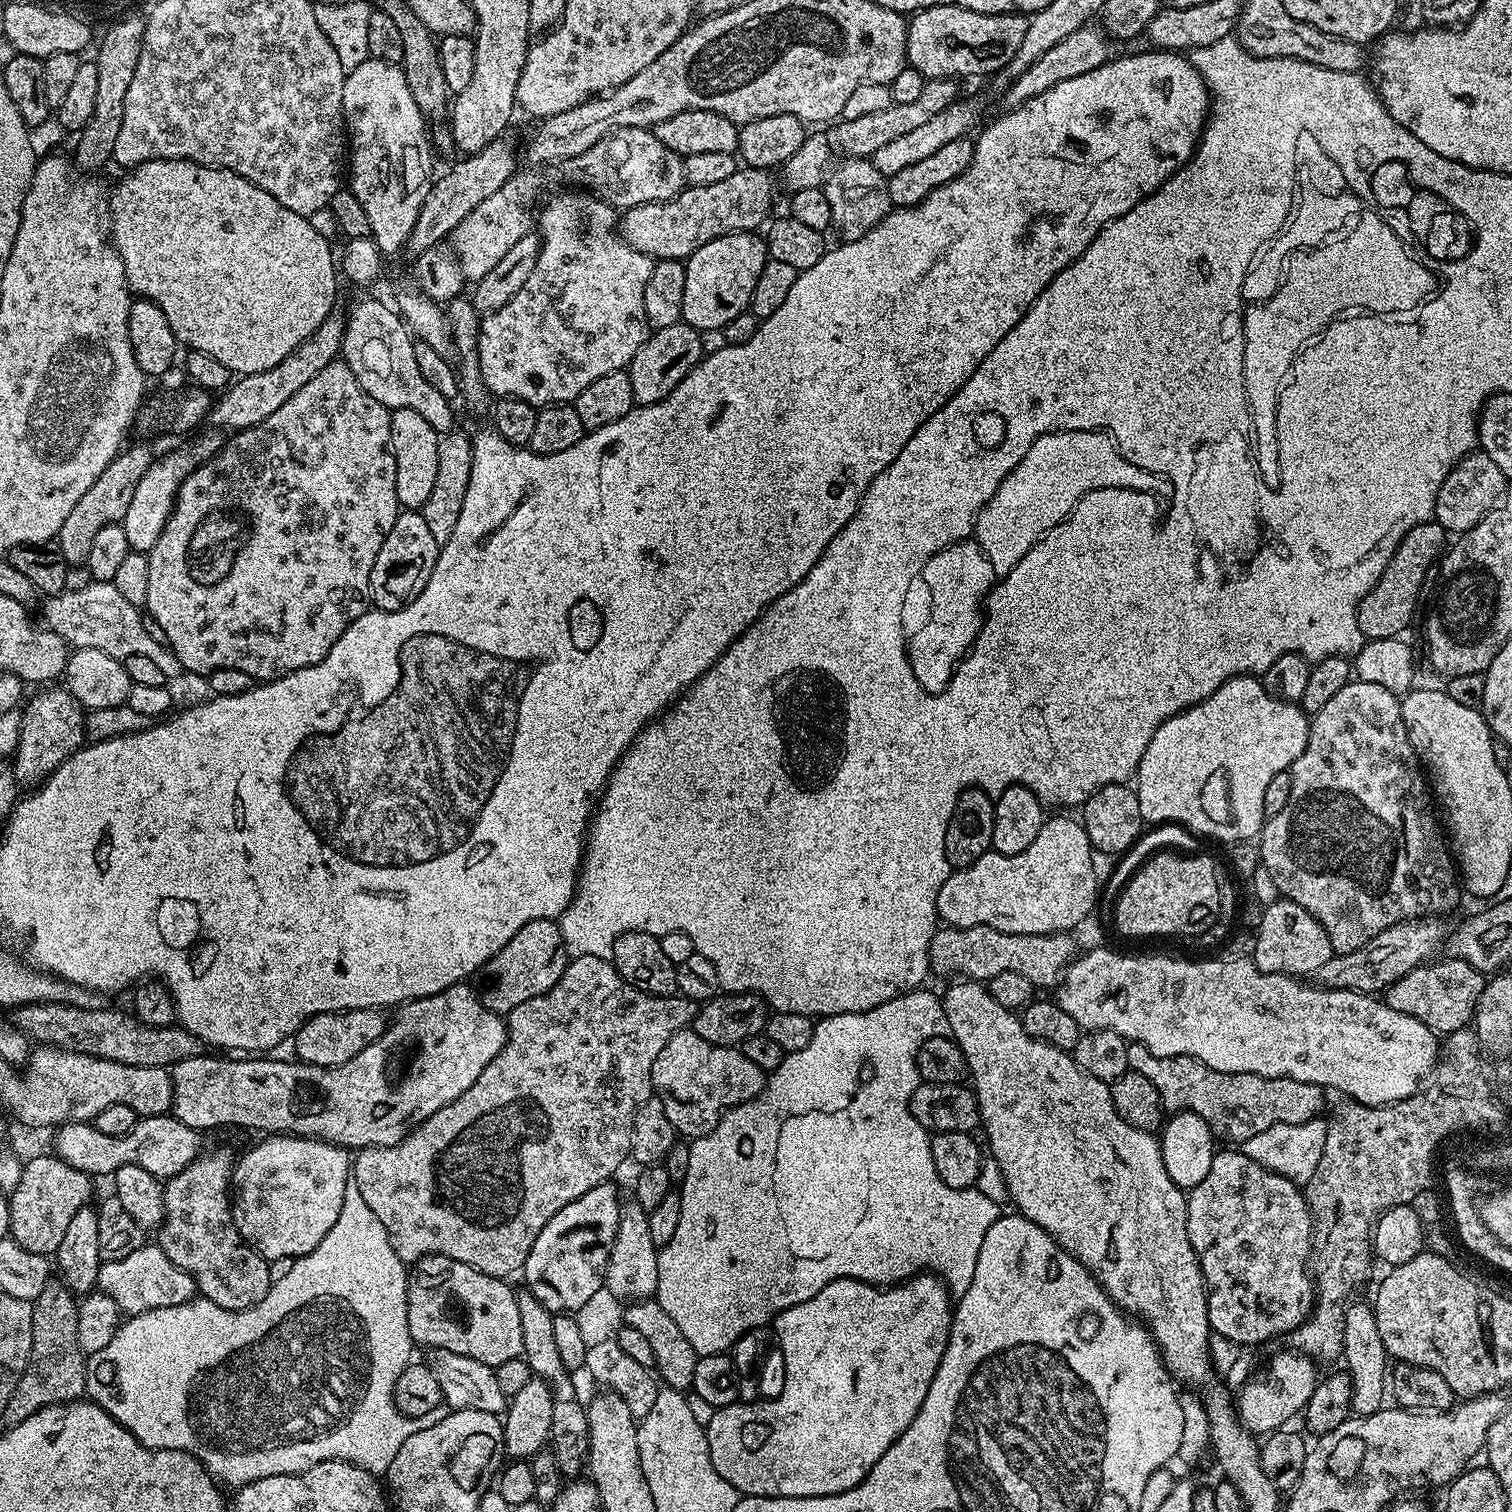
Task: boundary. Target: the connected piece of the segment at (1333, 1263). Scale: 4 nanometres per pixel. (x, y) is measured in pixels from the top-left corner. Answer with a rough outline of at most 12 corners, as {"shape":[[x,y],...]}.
{"shape":[[1468,1030],[1425,1088],[1328,1120],[1306,1185],[1314,1303],[1291,1347],[1341,1359],[1372,1229],[1454,1132],[1500,1129]]}

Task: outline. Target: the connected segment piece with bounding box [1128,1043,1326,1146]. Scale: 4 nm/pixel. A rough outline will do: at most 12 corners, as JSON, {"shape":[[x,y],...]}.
{"shape":[[1128,1045],[1169,1113],[1245,1140],[1317,1119],[1325,1089]]}

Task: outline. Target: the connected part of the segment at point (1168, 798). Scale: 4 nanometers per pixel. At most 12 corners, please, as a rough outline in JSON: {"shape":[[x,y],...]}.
{"shape":[[1255,675],[1171,716],[1142,818],[1248,842],[1309,713]]}

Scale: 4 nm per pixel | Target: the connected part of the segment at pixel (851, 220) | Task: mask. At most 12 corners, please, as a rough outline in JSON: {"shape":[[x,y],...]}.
{"shape":[[868,158],[841,159],[822,187],[844,242],[893,207]]}

